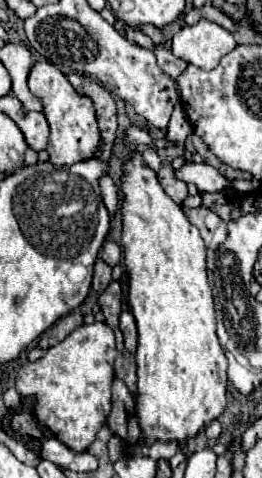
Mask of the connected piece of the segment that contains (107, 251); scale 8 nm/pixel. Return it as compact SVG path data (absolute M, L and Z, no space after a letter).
M106 241L104 243L104 247L102 247L102 251L100 251L100 259L104 261L104 263L108 263L110 267L114 267L118 261L120 261L120 247L114 243L114 241Z

